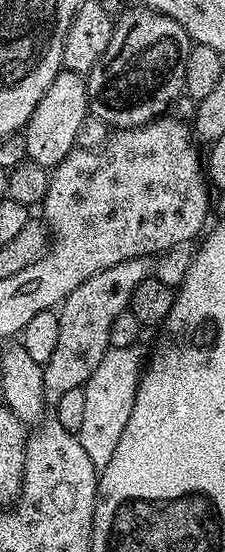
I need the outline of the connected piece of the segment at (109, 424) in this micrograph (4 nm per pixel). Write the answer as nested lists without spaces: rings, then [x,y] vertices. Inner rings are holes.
[[[140,347],[111,348],[103,354],[103,362],[95,366],[91,378],[83,385],[83,426],[76,432],[77,440],[87,450],[87,458],[98,468],[103,469],[111,462],[111,454],[115,454],[115,446],[119,446],[119,438],[123,438],[123,430],[127,430],[127,418],[131,418],[131,410],[135,406],[135,394],[141,381],[143,356]]]

